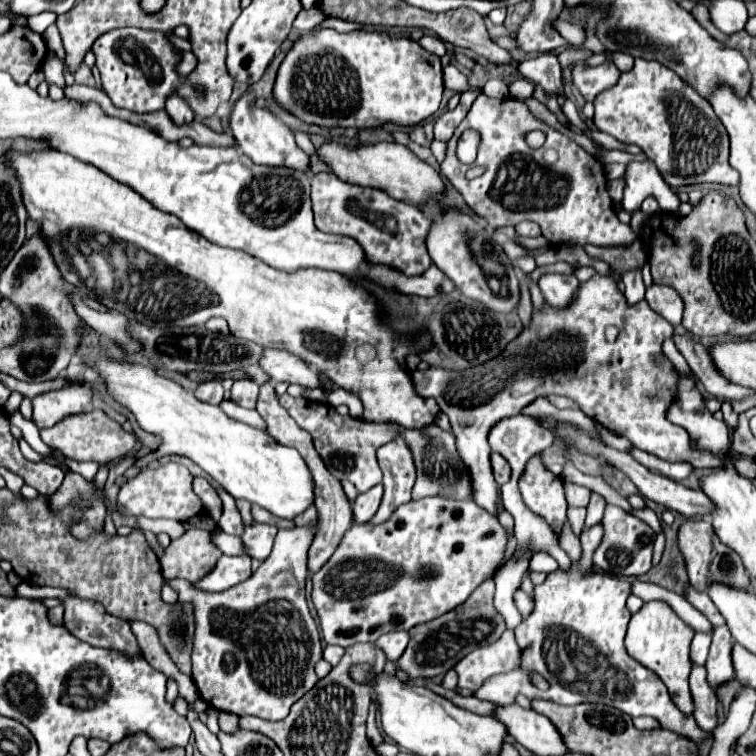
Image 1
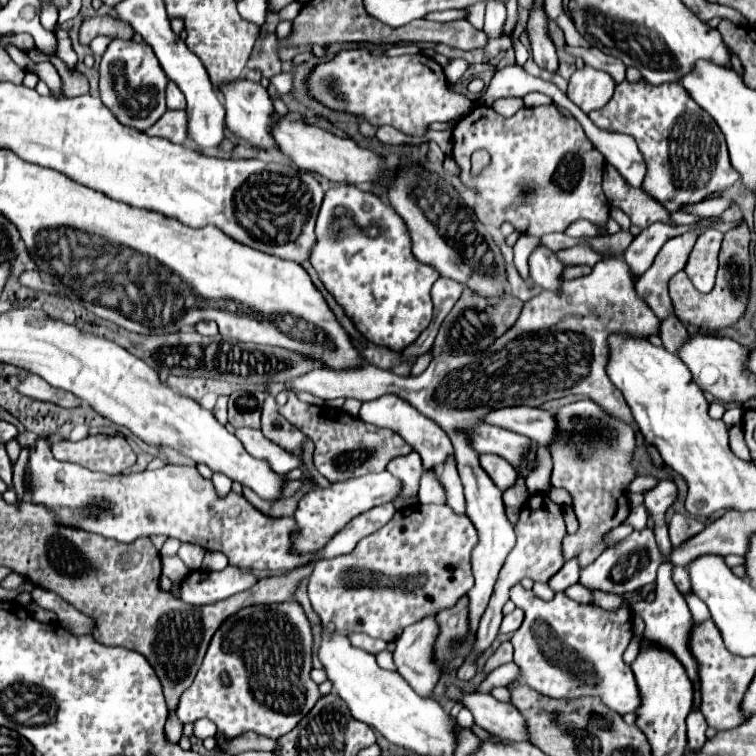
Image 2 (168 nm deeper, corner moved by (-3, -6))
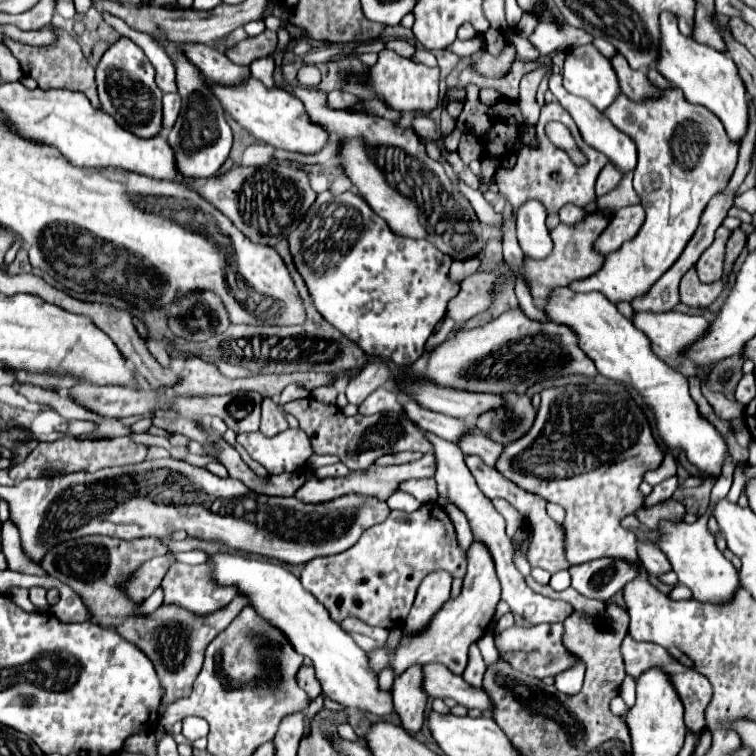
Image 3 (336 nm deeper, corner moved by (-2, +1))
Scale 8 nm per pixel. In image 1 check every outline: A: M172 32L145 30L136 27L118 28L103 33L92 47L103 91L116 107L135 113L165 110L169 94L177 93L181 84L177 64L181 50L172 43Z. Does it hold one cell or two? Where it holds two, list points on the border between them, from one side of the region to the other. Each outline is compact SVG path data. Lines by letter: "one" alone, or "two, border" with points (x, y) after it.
A: one

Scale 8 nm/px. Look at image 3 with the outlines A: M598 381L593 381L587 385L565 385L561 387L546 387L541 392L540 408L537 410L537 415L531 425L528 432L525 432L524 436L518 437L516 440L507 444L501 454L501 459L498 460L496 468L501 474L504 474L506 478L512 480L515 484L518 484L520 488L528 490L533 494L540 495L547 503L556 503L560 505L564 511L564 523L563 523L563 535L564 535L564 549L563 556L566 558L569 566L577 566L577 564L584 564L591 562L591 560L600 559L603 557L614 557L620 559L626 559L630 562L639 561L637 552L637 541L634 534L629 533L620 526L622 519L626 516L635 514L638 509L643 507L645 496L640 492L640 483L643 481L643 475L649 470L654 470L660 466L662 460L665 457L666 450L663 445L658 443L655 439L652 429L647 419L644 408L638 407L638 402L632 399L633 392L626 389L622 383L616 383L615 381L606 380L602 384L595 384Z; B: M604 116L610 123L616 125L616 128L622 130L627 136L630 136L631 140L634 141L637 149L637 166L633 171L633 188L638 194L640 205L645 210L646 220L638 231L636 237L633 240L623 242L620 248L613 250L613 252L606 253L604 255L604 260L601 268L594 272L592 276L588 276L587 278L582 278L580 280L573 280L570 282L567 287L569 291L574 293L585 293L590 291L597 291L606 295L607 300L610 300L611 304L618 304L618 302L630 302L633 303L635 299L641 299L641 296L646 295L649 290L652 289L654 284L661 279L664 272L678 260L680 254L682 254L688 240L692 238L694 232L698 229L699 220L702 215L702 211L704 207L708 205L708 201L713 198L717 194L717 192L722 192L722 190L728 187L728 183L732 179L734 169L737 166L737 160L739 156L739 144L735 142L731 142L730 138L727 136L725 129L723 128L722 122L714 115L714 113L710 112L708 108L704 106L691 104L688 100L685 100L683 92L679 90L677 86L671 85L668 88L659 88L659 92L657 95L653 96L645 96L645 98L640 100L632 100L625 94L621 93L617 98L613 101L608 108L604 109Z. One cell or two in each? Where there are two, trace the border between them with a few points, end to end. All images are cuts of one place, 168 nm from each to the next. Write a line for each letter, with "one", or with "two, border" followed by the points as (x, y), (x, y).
A: one
B: one

